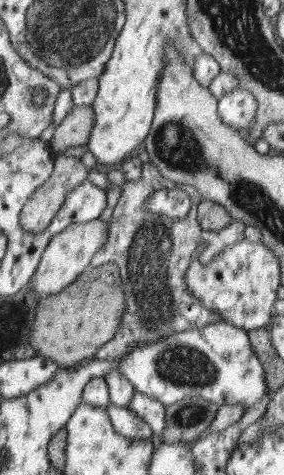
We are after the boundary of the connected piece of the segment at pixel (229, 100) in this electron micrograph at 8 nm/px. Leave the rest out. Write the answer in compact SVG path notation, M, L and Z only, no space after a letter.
M234 88L217 99L217 111L226 125L245 133L258 119L258 101L249 91Z

